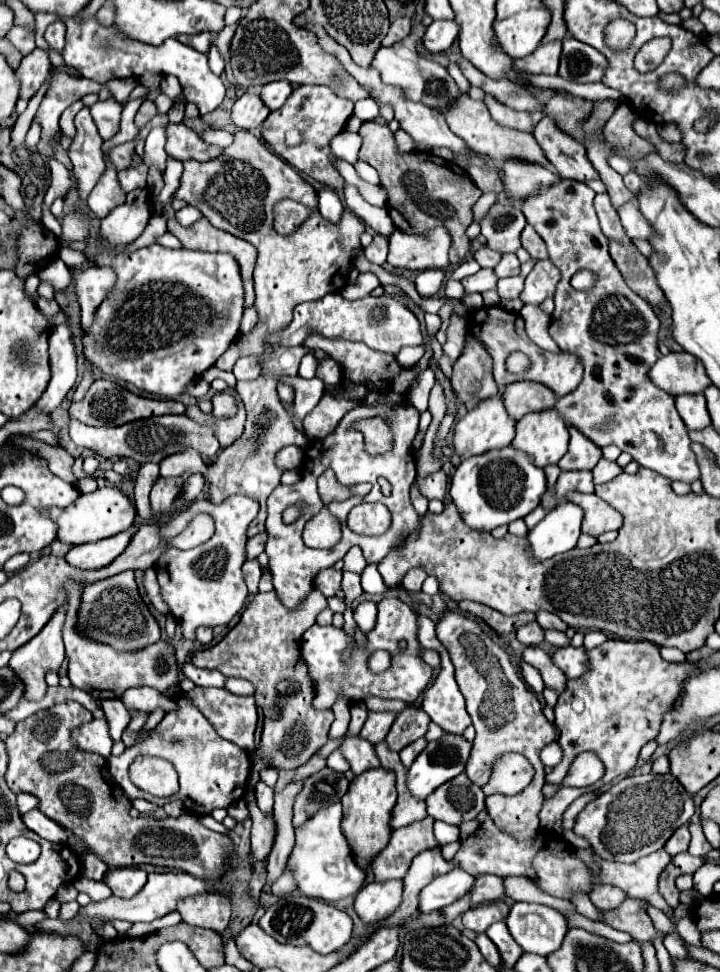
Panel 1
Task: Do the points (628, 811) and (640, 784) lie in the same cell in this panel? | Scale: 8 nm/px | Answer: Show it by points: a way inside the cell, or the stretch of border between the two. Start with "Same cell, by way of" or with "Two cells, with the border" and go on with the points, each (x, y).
Same cell, by way of (637, 800)

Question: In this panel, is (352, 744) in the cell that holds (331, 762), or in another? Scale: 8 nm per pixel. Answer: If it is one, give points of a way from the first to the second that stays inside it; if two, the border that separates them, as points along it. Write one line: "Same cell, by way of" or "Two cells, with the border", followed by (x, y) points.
Two cells, with the border (338, 749), (341, 752), (341, 755), (343, 755), (343, 757), (345, 757), (345, 759), (349, 762), (349, 767), (351, 767), (350, 770)

